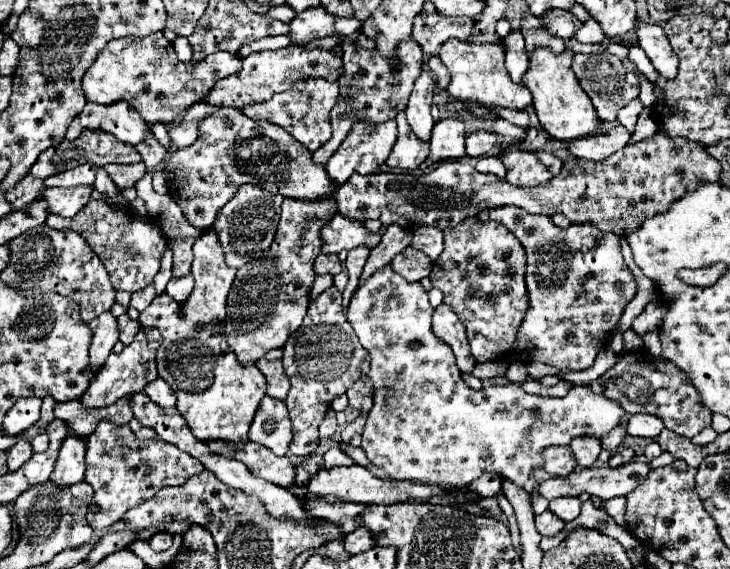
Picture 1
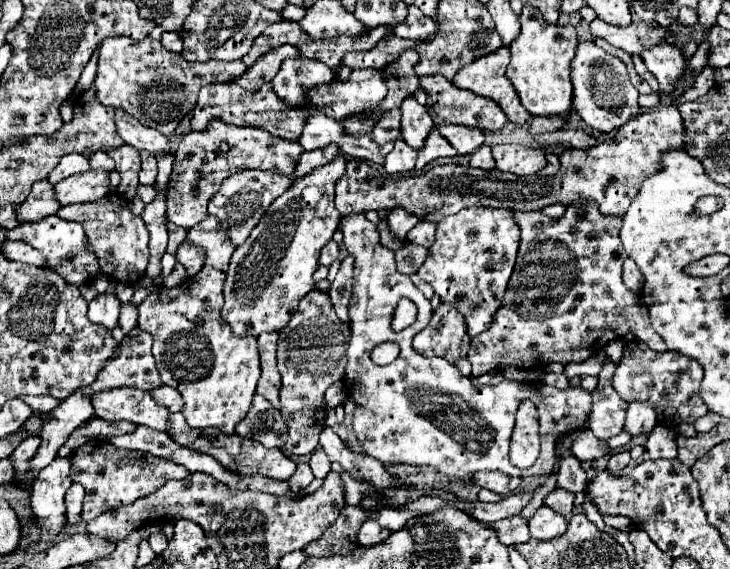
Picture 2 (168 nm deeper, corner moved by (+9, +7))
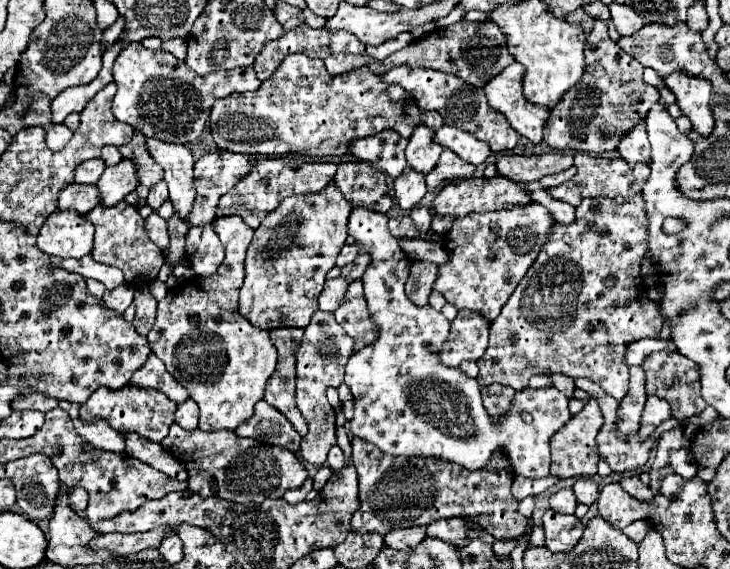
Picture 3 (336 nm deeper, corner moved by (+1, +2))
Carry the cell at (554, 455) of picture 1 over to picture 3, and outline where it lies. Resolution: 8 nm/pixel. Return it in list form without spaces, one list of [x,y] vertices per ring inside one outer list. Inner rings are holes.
[[[577,478],[575,486],[573,486],[573,492],[577,496],[577,502],[591,506],[599,496],[599,486],[591,478]]]

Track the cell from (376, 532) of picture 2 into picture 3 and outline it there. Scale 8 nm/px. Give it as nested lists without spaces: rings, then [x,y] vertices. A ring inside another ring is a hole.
[[[405,528],[405,530],[397,530],[397,532],[389,532],[385,534],[385,544],[389,544],[389,548],[415,548],[421,540],[425,540],[425,528]]]

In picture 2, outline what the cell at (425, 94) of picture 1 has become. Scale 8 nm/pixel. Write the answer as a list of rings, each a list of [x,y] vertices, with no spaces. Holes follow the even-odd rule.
[[[409,95],[401,103],[401,113],[403,113],[403,119],[401,119],[401,135],[403,135],[403,139],[411,147],[421,149],[423,141],[429,135],[429,129],[433,127],[433,119],[427,113],[427,107],[419,105],[415,95]]]

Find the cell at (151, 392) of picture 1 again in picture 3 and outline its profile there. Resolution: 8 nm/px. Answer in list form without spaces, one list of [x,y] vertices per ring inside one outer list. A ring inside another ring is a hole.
[[[187,400],[183,404],[179,404],[177,412],[175,412],[175,420],[181,428],[185,430],[197,430],[197,420],[199,420],[199,408],[193,400]]]

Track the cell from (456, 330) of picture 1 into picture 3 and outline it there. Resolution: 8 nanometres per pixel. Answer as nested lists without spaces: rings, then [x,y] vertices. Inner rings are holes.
[[[459,310],[439,358],[447,366],[459,366],[463,360],[479,360],[487,348],[487,338],[489,320],[479,312]]]

